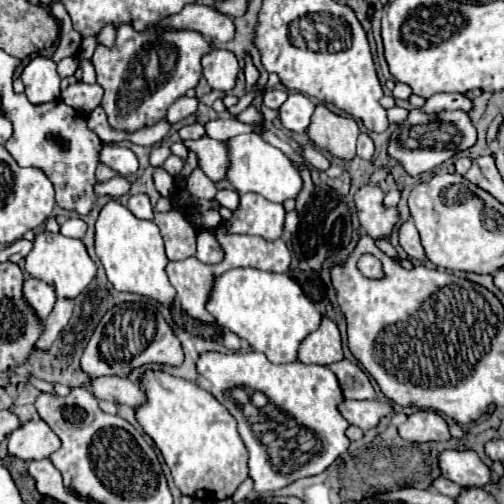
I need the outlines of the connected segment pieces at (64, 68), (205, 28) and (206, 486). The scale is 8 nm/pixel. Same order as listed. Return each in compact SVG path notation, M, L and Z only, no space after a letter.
M67 57L65 61L61 61L61 63L57 65L57 71L59 71L61 77L71 77L71 75L75 75L75 71L77 71L77 59L75 59L75 57Z
M191 3L185 5L181 13L167 17L159 29L193 29L205 35L207 39L231 41L235 37L235 23L229 15L219 13L215 7Z
M147 371L143 375L143 381L147 401L141 405L141 409L137 409L137 421L163 453L163 459L169 465L179 491L205 503L229 499L235 489L247 479L247 453L241 435L237 433L235 417L209 391L197 387L197 383L167 375L163 371Z

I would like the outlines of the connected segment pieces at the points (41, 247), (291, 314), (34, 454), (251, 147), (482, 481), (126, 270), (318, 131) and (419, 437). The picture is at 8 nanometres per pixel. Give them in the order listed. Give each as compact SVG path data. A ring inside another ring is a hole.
M41 233L35 237L33 251L25 257L25 271L33 277L39 279L55 289L57 297L63 299L75 299L79 293L89 285L89 281L95 277L97 267L87 255L85 245L79 239L69 239L61 233Z
M231 269L217 277L207 311L221 327L245 339L255 351L265 353L271 363L297 361L301 341L319 329L323 317L289 275L265 273L259 269Z
M43 419L27 421L9 435L9 453L25 461L45 459L61 447L61 439Z
M255 133L237 135L237 137L229 139L227 145L229 145L229 159L231 159L227 179L233 183L237 193L241 193L241 195L243 193L257 193L273 203L297 199L299 191L303 189L303 179L283 151L269 145L261 135L255 135Z
M443 451L439 465L443 477L461 487L485 487L491 481L491 469L475 451Z
M111 201L101 209L95 229L95 251L107 271L111 285L117 291L137 293L159 301L165 307L171 307L175 301L175 289L173 285L169 285L169 279L165 275L169 259L165 255L163 237L157 225L153 221L137 221L137 217L129 213L129 209Z
M317 105L307 135L317 147L327 149L335 157L349 161L355 157L359 125L353 117L341 117L331 113L325 105Z
M417 411L407 417L399 427L399 435L407 441L427 443L427 441L449 441L451 433L445 419L435 411Z

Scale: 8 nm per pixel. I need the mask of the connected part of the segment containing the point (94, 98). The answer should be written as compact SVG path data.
M82 81L76 82L61 91L61 100L76 111L82 114L91 113L95 107L99 107L101 103L101 87L95 85L85 85Z

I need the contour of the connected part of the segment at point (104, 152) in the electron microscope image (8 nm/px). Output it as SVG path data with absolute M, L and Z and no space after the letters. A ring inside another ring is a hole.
M103 145L99 151L99 163L107 165L115 173L129 177L137 173L137 157L129 147L123 145Z

